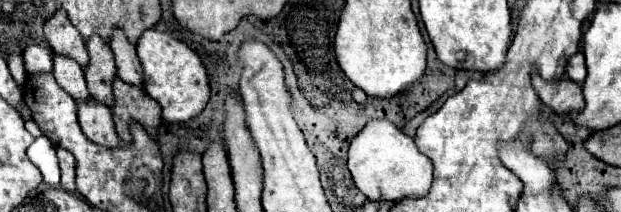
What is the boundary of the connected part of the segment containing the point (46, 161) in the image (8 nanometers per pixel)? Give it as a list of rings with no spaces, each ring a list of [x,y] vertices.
[[[32,144],[28,148],[28,158],[32,160],[32,164],[36,168],[40,168],[40,174],[42,174],[46,184],[52,184],[52,186],[58,184],[56,178],[48,176],[48,166],[54,166],[54,170],[58,170],[56,168],[58,164],[56,164],[56,146],[54,144]]]

